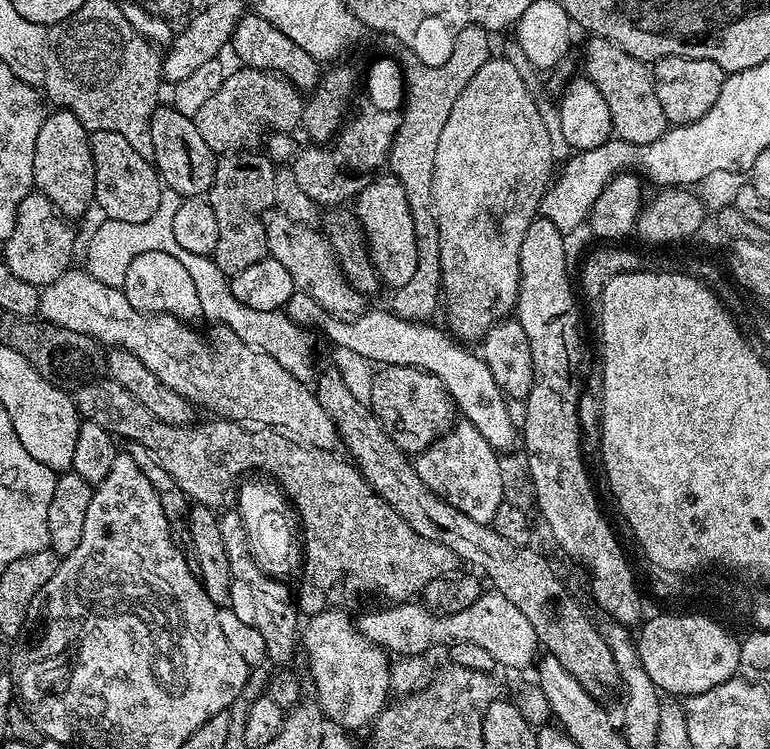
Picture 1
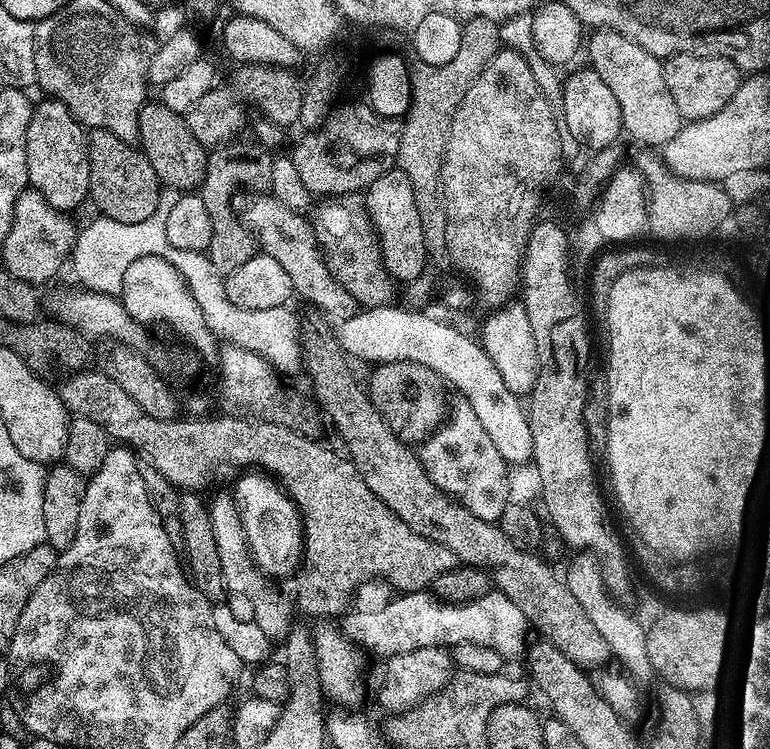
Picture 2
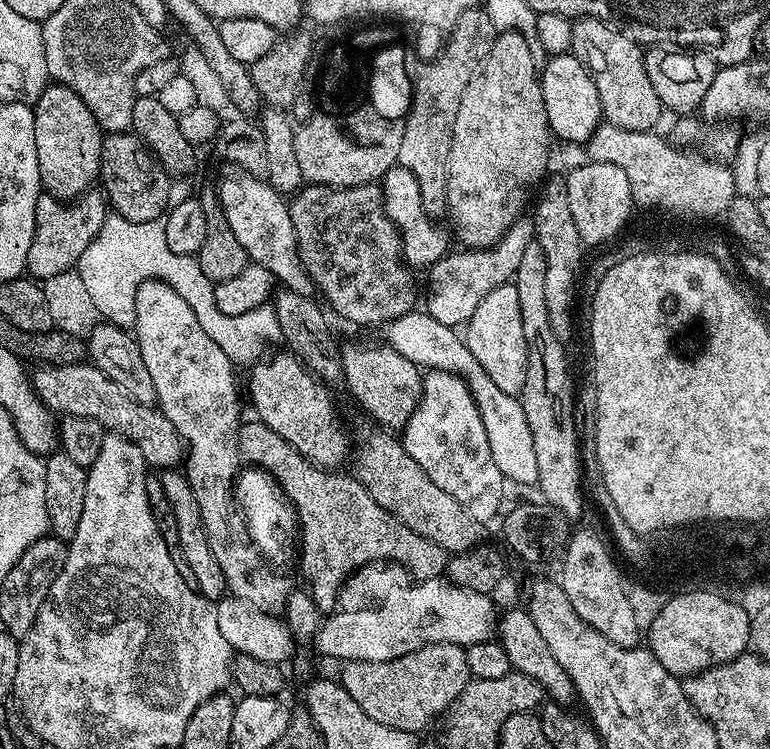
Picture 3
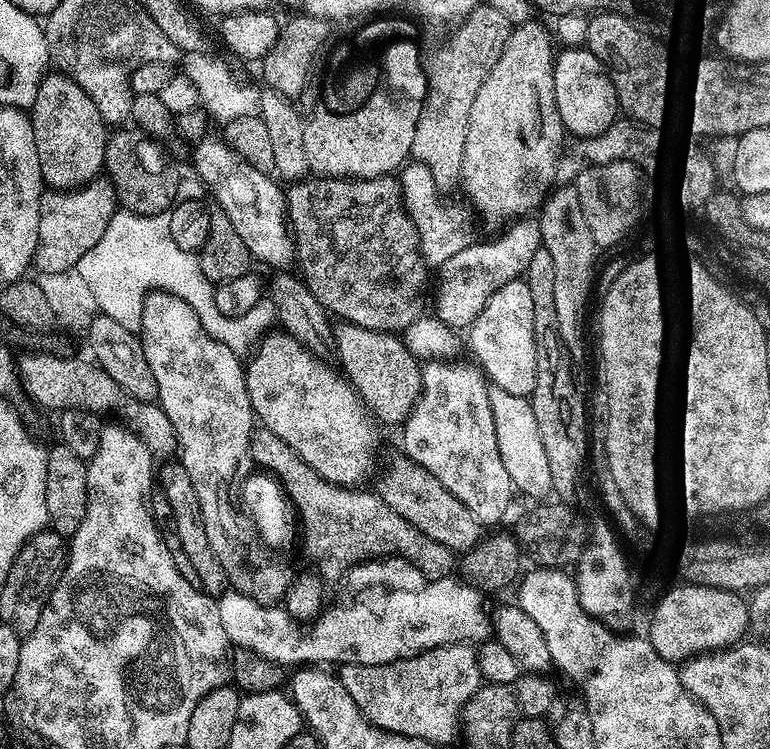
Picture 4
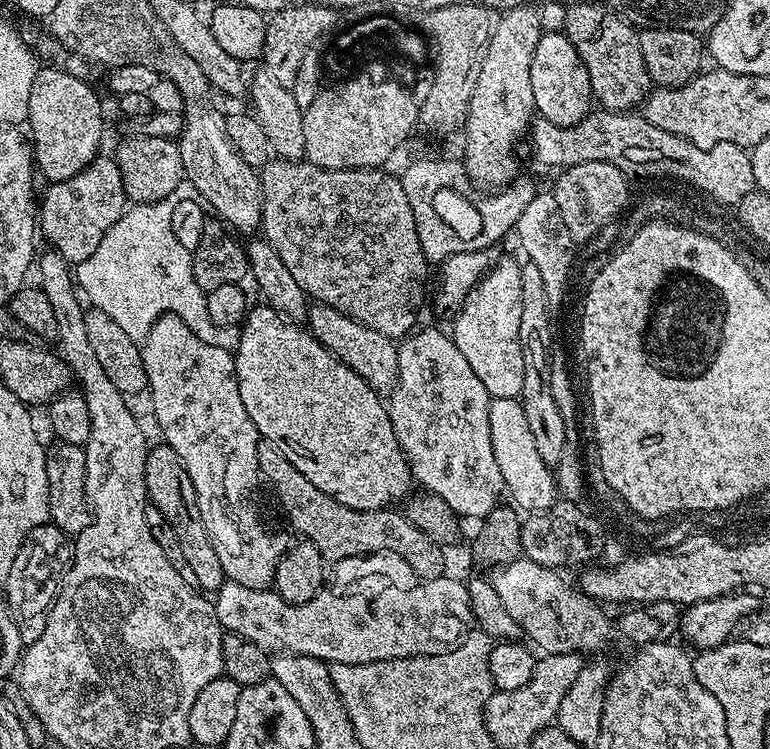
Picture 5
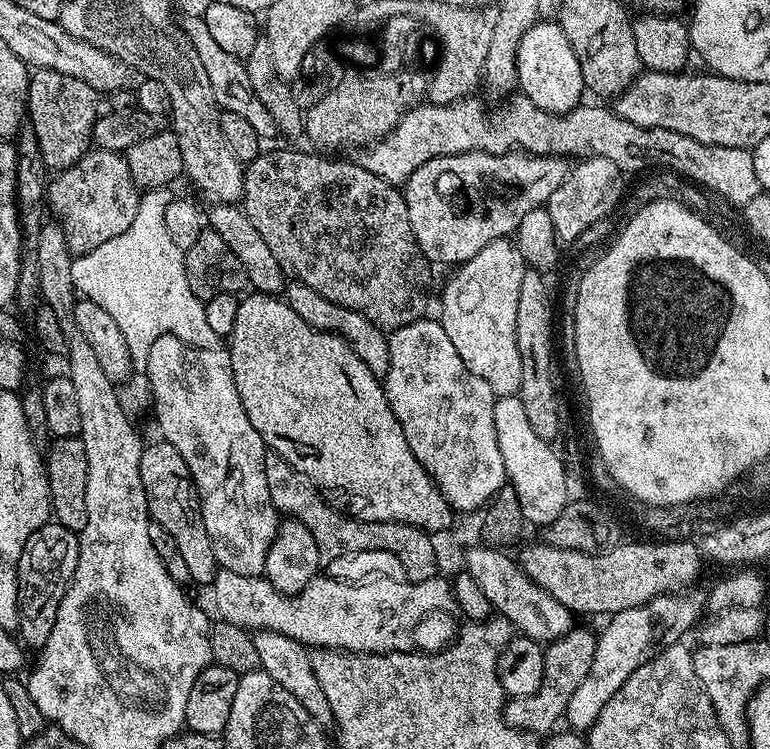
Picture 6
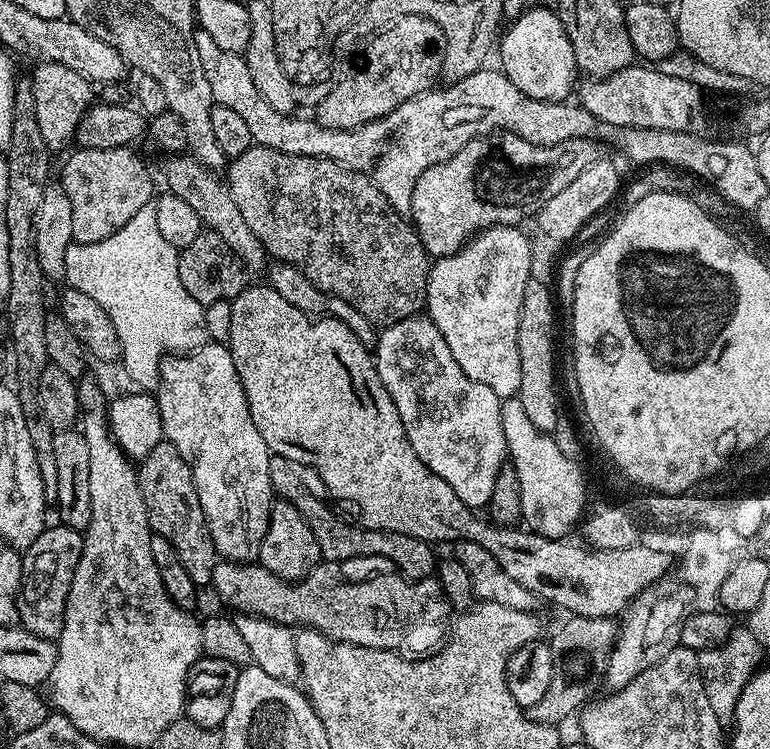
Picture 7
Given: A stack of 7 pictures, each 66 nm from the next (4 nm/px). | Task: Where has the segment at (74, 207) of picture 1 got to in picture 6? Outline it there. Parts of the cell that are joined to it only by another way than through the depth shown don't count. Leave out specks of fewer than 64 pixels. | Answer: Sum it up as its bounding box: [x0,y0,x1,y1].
[26,68,98,169]

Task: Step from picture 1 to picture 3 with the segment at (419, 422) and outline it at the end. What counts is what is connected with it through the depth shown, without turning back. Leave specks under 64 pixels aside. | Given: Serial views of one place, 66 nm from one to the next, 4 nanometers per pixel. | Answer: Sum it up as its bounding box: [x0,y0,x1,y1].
[341,340,424,430]

